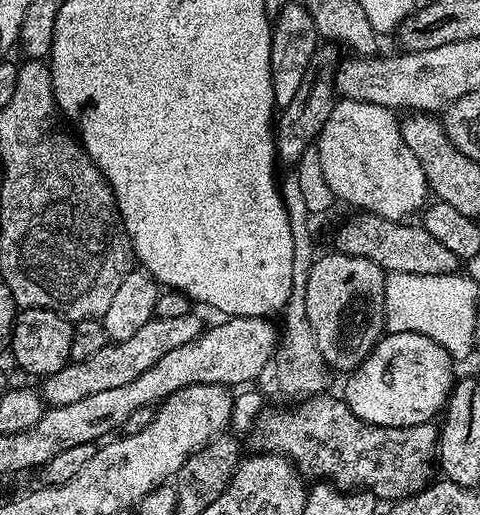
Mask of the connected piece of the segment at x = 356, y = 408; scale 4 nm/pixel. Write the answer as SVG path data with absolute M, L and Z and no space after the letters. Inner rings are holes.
M387 332L366 356L364 363L360 363L357 369L347 376L350 378L346 381L344 400L356 416L370 425L401 429L409 425L424 425L433 422L433 417L437 418L445 410L446 400L449 399L450 390L456 380L454 368L454 358L448 355L448 351L444 351L444 347L440 347L440 343L428 339L428 335Z

